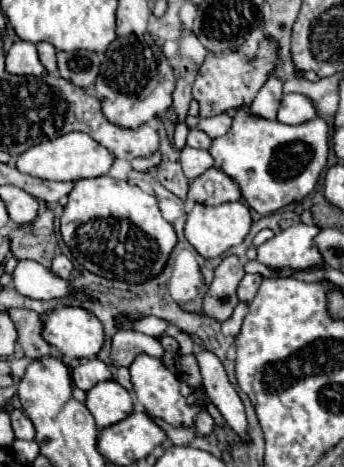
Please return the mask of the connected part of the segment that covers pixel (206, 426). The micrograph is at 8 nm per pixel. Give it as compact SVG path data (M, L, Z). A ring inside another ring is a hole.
M201 412L197 418L197 424L195 424L195 430L197 430L197 436L209 436L215 430L213 418L207 412Z

